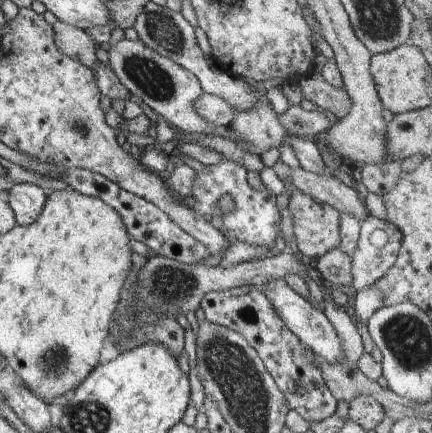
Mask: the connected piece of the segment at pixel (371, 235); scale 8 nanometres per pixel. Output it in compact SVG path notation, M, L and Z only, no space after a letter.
M368 215L361 223L360 239L352 257L353 285L359 291L380 279L399 255L400 230L390 223Z

